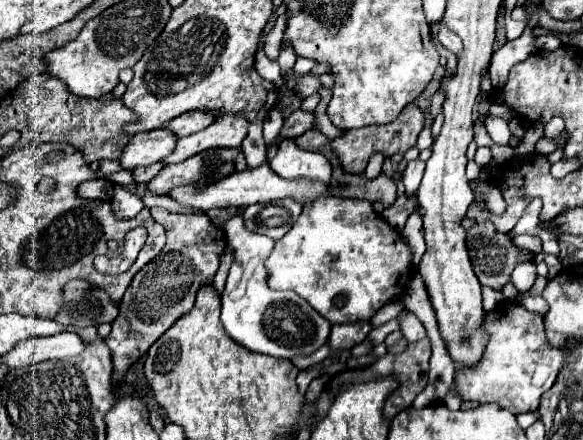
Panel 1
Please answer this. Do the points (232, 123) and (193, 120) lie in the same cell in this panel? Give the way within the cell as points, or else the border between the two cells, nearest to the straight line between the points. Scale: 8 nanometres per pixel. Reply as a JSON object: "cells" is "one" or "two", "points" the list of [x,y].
{"cells":"two","points":[[179,138],[203,131],[214,123],[216,116]]}

